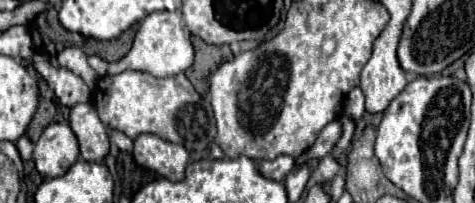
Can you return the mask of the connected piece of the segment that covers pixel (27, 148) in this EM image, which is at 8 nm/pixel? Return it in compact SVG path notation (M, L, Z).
M21 136L16 142L17 148L19 148L19 154L23 160L29 160L31 154L33 154L33 142L29 140L29 136Z

